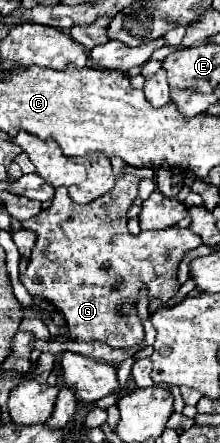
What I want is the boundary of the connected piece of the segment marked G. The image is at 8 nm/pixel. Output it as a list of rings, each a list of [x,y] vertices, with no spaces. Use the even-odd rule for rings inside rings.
[[[112,157],[110,162],[116,186],[106,196],[82,206],[68,198],[68,210],[42,210],[38,216],[22,222],[22,226],[34,230],[38,238],[20,282],[30,296],[42,296],[54,310],[62,312],[66,326],[76,340],[98,340],[112,348],[132,348],[144,340],[142,322],[136,310],[138,292],[148,288],[150,300],[170,300],[180,288],[180,260],[190,250],[202,246],[202,238],[190,232],[190,228],[178,226],[132,236],[126,228],[126,212],[138,198],[140,180],[152,178],[154,170],[138,172],[119,157]],[[124,304],[130,304],[132,310],[124,318],[118,318],[118,308]]]

